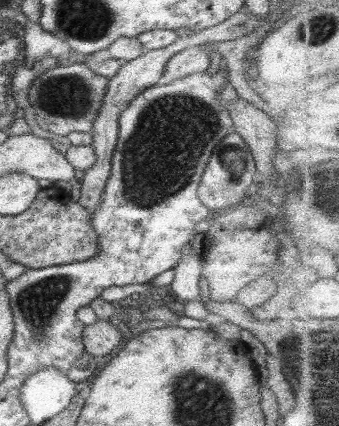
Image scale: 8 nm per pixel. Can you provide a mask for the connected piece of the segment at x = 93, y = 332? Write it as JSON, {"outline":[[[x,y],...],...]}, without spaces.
{"outline":[[[98,317],[93,323],[84,326],[81,341],[86,353],[101,360],[122,340],[120,331],[116,329],[115,320],[104,321]]]}

